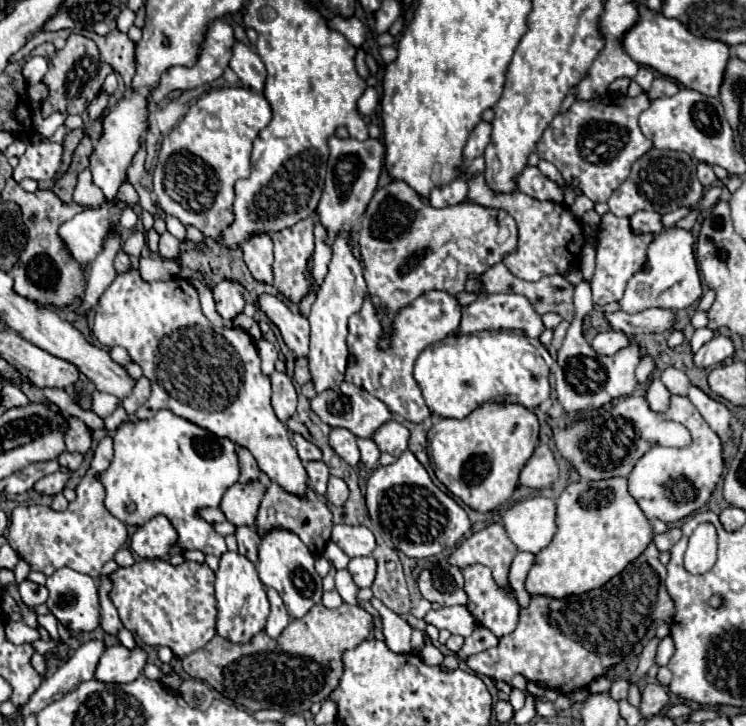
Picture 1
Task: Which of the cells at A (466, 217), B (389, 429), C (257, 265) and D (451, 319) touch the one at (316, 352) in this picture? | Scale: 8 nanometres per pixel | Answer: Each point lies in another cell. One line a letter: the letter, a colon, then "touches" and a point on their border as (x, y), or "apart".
A: touches (363, 277)
B: apart
C: apart
D: touches (347, 335)

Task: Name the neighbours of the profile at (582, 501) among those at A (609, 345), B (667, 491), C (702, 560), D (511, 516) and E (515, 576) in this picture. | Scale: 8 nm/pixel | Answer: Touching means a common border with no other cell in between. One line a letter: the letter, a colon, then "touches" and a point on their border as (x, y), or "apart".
A: apart
B: touches (635, 500)
C: apart
D: touches (555, 526)
E: touches (527, 575)

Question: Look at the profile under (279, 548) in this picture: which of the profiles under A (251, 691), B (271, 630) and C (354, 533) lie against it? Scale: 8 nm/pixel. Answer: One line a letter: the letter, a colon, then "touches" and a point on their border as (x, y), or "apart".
A: touches (306, 612)
B: touches (281, 600)
C: apart

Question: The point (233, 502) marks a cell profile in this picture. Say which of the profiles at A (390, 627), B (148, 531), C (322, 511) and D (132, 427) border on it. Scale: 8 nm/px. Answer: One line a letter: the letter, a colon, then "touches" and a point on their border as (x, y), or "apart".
A: apart
B: apart
C: touches (259, 506)
D: touches (225, 491)

